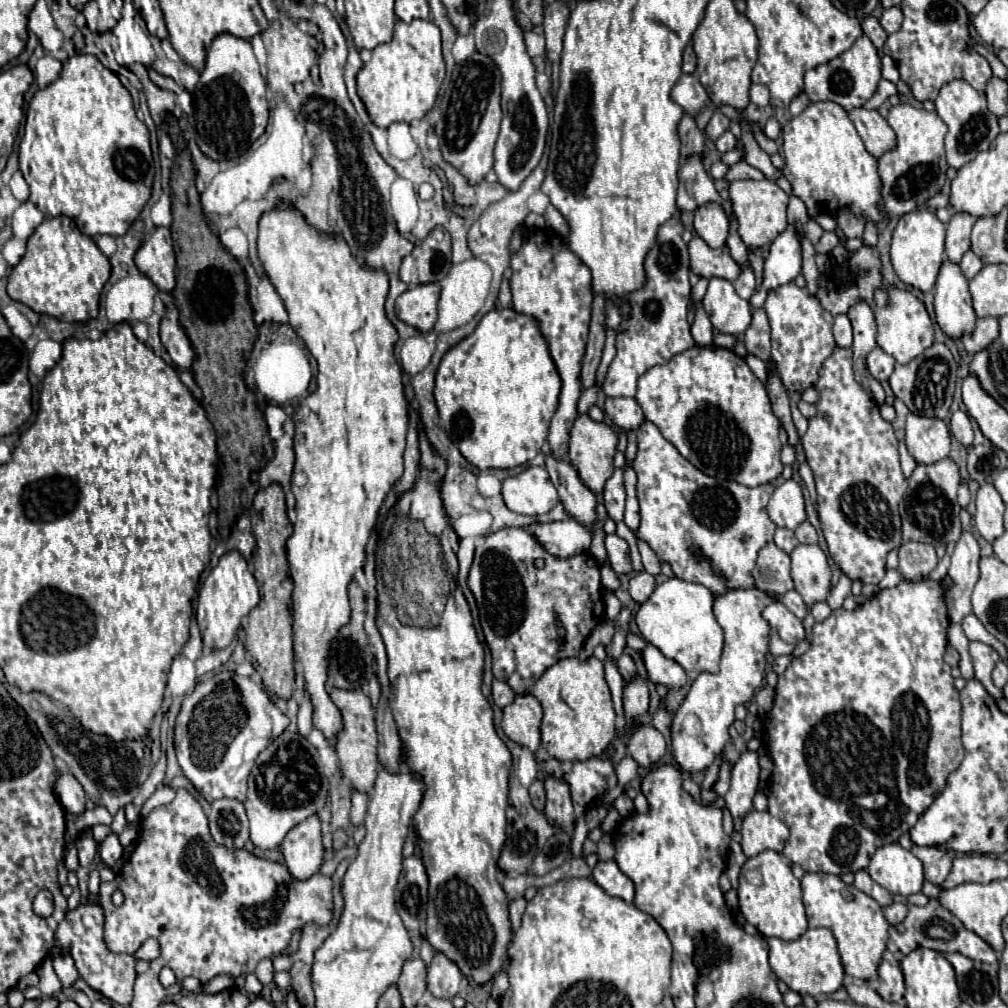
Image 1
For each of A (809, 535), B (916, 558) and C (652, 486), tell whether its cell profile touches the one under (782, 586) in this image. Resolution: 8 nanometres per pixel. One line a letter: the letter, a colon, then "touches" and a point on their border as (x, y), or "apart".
A: apart
B: apart
C: touches (755, 562)

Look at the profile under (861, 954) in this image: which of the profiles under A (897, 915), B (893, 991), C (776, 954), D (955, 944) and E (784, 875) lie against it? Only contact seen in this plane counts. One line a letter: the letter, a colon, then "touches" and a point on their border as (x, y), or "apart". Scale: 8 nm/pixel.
A: touches (885, 916)
B: touches (877, 971)
C: touches (836, 946)
D: touches (888, 936)
E: touches (803, 904)

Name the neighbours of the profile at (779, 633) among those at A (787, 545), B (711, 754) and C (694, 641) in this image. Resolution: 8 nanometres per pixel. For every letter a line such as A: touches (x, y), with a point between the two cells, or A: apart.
A: apart
B: touches (767, 625)
C: apart

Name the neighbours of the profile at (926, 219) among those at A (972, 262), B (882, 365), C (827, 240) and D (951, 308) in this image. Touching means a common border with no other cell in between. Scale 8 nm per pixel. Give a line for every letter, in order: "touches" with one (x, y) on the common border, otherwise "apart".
A: apart
B: apart
C: apart
D: touches (937, 275)

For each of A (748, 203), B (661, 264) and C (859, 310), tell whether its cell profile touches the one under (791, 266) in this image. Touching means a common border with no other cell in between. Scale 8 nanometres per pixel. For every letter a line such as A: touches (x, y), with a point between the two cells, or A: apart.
A: touches (777, 236)
B: apart
C: apart

